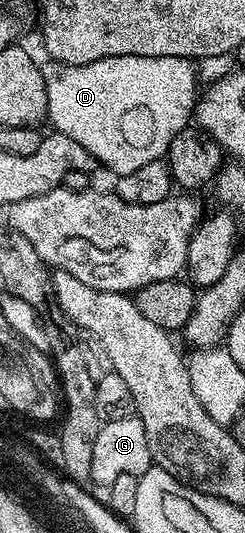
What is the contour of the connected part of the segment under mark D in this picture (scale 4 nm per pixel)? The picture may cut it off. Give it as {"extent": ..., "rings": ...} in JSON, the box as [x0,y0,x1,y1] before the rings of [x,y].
{"extent":[41,55,199,176],"rings":[[[108,55],[87,65],[66,67],[56,61],[41,63],[43,81],[47,85],[47,119],[53,131],[79,141],[98,164],[113,170],[114,176],[132,173],[147,161],[162,158],[168,152],[175,133],[190,126],[199,95],[194,64],[183,57],[139,57]]]}

